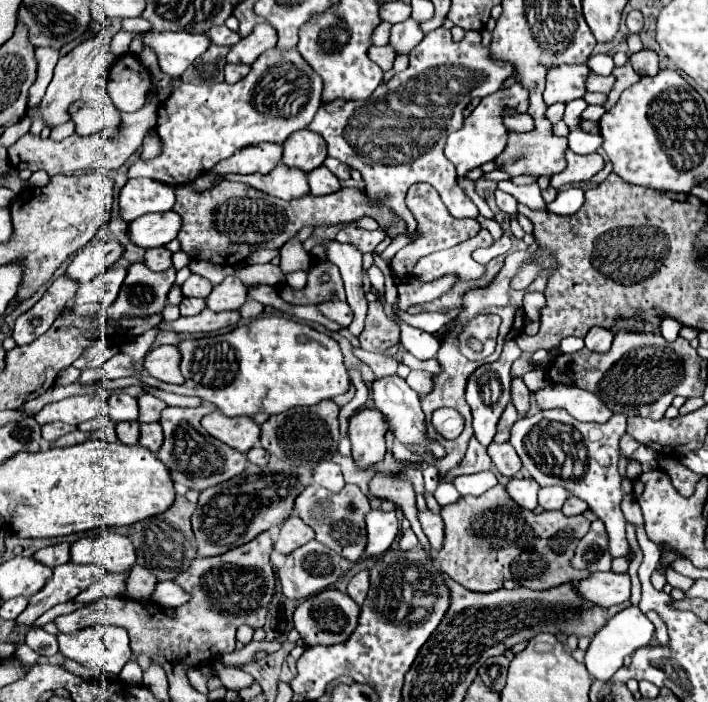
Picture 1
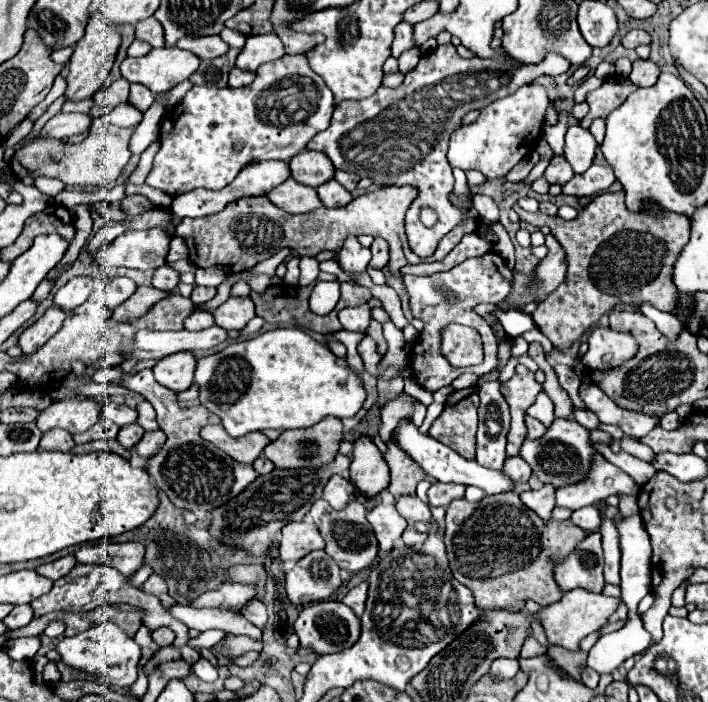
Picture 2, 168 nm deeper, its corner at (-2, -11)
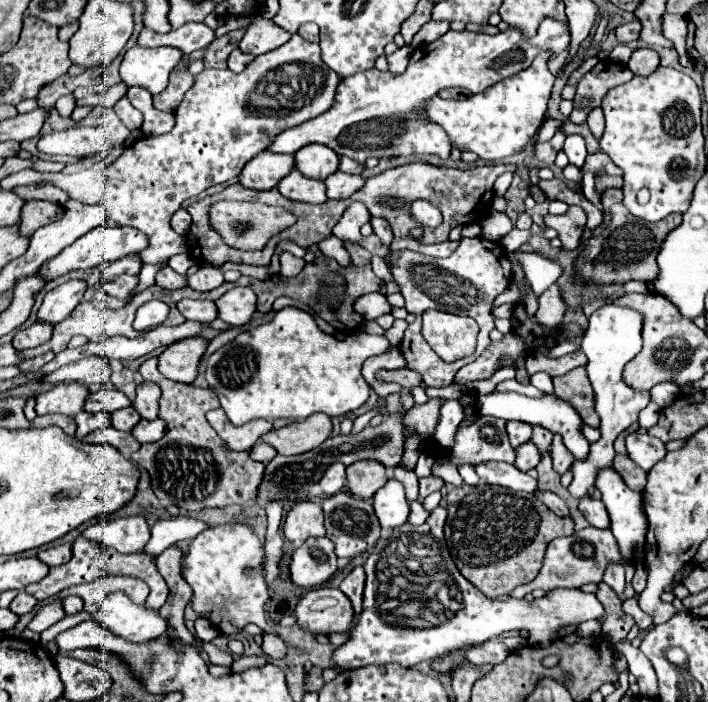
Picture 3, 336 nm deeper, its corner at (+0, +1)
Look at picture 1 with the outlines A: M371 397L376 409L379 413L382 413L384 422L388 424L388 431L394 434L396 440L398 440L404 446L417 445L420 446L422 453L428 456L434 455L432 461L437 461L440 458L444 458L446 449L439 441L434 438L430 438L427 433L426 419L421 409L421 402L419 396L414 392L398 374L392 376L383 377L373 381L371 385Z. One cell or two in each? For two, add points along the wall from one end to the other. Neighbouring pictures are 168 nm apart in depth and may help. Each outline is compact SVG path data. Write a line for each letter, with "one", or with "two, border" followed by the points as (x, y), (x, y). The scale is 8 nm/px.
A: one

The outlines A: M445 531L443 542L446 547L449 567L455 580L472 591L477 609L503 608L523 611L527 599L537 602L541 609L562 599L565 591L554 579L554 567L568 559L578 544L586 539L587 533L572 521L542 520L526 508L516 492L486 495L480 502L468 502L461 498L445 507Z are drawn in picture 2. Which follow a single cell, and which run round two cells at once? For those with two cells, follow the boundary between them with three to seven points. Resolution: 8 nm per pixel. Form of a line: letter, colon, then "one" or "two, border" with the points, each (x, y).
A: one

